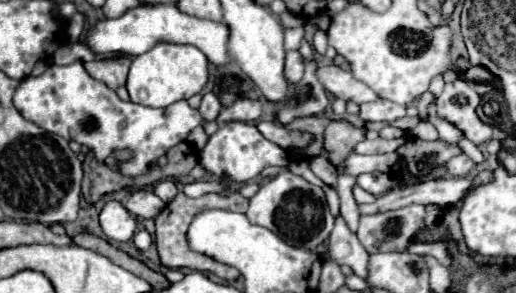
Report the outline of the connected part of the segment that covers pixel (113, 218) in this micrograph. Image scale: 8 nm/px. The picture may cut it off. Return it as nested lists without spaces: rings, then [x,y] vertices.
[[[108,201],[100,211],[100,225],[108,239],[130,241],[136,231],[136,221],[120,201]]]

